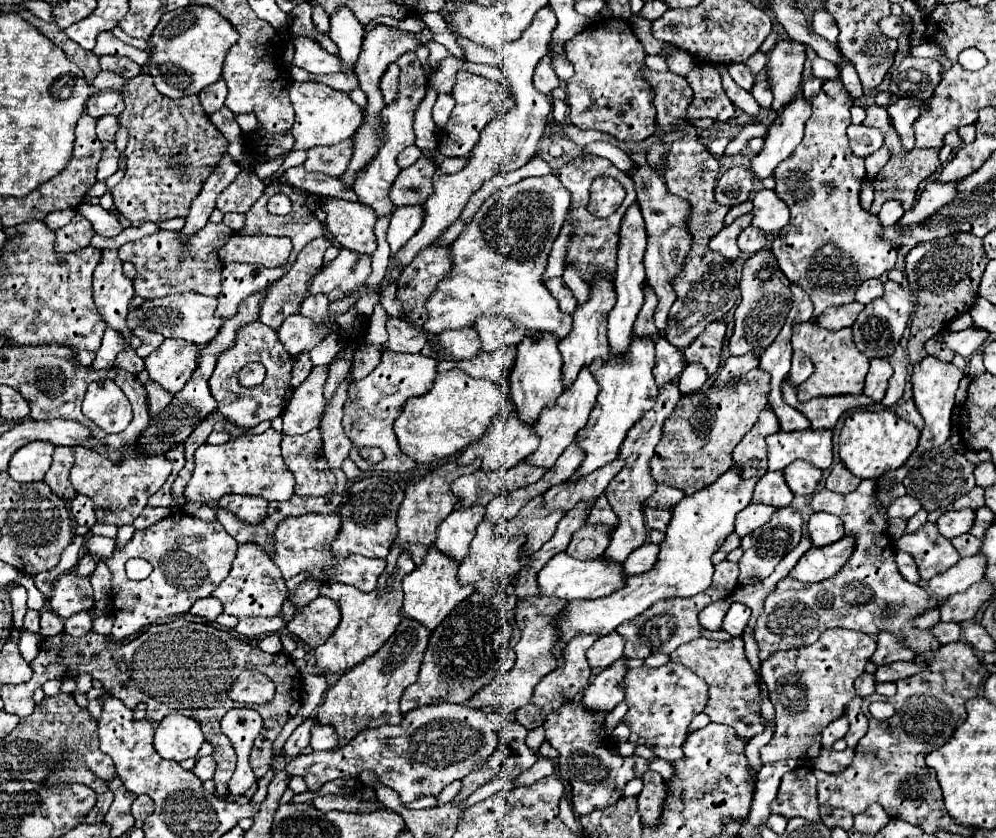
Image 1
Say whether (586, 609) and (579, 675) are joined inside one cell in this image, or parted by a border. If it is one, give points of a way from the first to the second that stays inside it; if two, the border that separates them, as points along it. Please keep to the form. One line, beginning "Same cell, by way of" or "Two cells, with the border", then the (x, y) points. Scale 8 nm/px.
Two cells, with the border (558, 667), (565, 665), (563, 650), (565, 650), (566, 645), (574, 637), (593, 635), (596, 636), (596, 639)

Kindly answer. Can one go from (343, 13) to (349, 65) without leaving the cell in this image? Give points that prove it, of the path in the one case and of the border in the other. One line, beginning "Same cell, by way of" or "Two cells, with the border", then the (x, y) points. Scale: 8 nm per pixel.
Same cell, by way of (347, 39)

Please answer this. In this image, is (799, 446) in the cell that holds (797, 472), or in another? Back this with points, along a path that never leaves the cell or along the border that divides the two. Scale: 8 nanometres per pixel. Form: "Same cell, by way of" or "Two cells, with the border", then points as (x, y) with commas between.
Two cells, with the border (782, 471), (798, 459), (810, 462), (813, 466), (823, 471)

